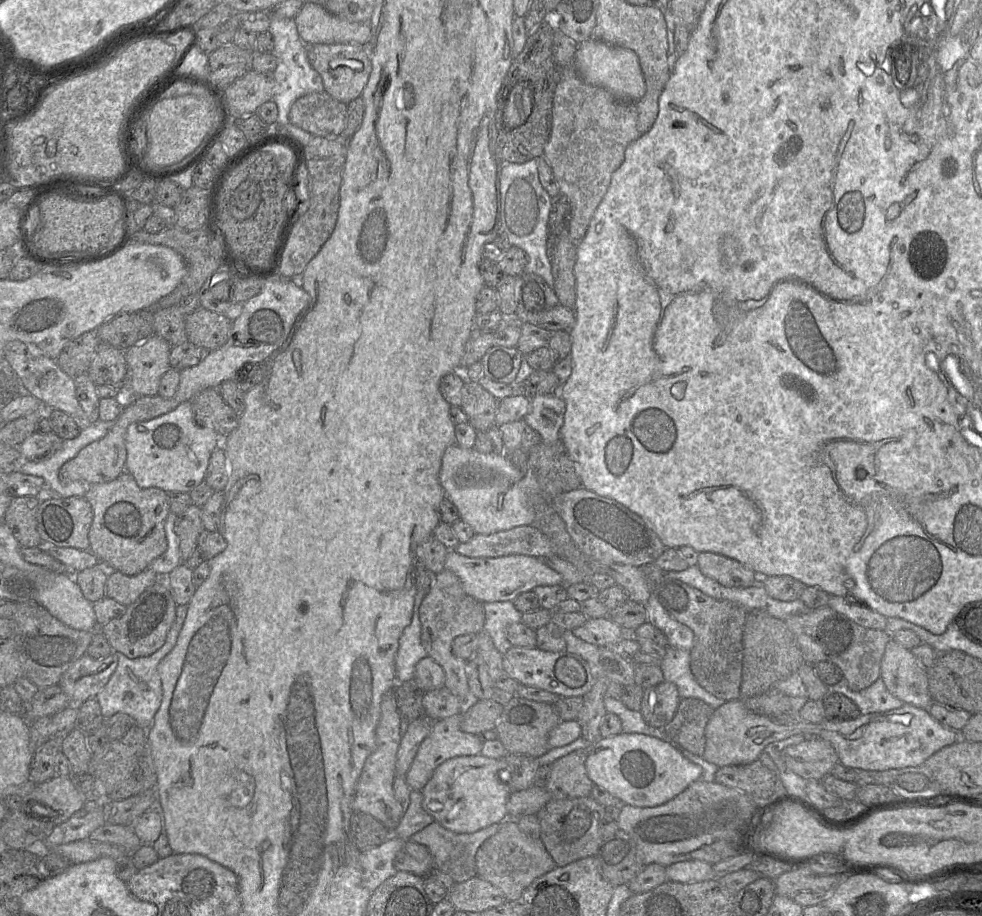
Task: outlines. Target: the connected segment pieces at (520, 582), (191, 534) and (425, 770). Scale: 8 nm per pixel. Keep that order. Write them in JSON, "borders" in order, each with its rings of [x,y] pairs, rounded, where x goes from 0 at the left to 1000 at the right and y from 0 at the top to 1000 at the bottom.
{"borders":[[[[456,600],[453,621],[461,624],[469,634],[475,647],[490,657],[521,656],[531,647],[543,645],[547,640],[574,639],[572,629],[556,617],[551,609],[538,606],[517,606],[510,608],[477,608]]],[[[193,550],[181,563],[179,571],[179,583],[182,588],[182,599],[186,615],[189,614],[201,597],[201,588],[207,578],[205,553]]],[[[469,779],[440,788],[437,801],[432,806],[421,832],[412,846],[412,853],[419,862],[427,862],[434,857],[442,841],[452,831],[465,825],[482,825],[490,823],[492,807],[488,802],[469,797]]]]}

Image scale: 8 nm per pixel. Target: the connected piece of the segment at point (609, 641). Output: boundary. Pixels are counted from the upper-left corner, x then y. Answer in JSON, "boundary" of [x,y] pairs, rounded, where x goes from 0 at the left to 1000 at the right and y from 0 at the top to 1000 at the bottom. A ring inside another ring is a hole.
{"boundary":[[[600,675],[593,683],[581,690],[591,698],[609,706],[620,706],[642,693],[619,675]]]}

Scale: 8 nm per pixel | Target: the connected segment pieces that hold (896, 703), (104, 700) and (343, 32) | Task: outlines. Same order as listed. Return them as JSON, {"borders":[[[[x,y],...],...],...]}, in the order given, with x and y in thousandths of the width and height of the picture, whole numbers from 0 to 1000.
{"borders":[[[[858,739],[846,752],[848,755],[858,758],[867,763],[874,771],[877,781],[903,777],[921,770],[920,765],[904,754],[897,740],[877,754],[869,754]]],[[[180,660],[179,674],[170,691],[167,703],[153,716],[134,719],[123,712],[118,713],[119,728],[97,762],[102,769],[103,778],[107,785],[124,777],[132,782],[136,790],[148,796],[154,793],[165,763],[165,743],[161,734],[161,725],[178,705],[189,670],[190,660]]],[[[320,3],[309,4],[299,22],[305,43],[311,49],[338,47],[370,49],[378,39],[377,23],[355,23]]]]}

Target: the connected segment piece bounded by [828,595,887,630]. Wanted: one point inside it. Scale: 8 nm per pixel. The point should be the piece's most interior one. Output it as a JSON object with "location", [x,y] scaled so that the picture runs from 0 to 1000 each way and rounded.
{"location":[877,670]}

